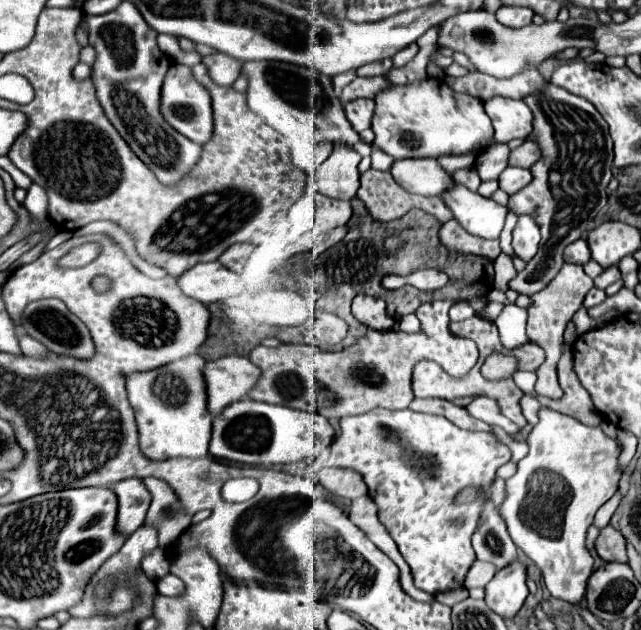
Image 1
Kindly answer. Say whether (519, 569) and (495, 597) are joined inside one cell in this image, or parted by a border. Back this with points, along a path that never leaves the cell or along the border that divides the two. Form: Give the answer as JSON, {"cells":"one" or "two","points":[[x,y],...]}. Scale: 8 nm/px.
{"cells":"one","points":[[503,585]]}

